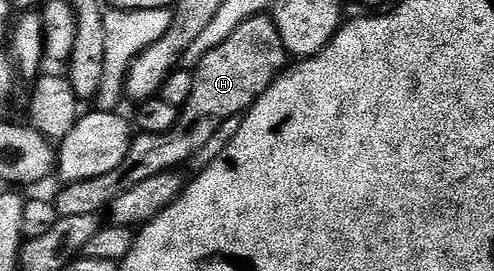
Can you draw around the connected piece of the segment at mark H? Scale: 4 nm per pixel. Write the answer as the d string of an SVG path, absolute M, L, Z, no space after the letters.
M272 16L252 17L239 23L239 27L235 27L235 31L231 31L231 35L227 35L219 47L207 51L207 55L203 55L192 70L191 99L187 99L185 106L178 112L175 127L163 135L138 132L127 151L127 159L123 159L119 167L107 171L107 175L95 175L95 179L62 184L62 189L55 196L58 217L104 214L111 202L119 199L119 195L126 191L139 187L139 183L160 173L180 170L184 161L191 160L196 153L203 152L212 143L213 136L232 117L237 119L248 113L259 95L271 87L286 65L283 39L279 39L279 31Z

